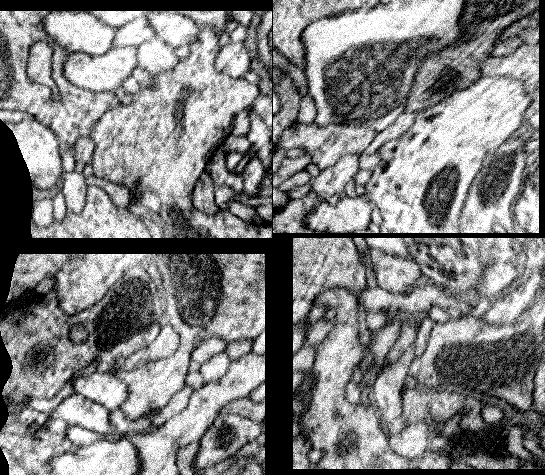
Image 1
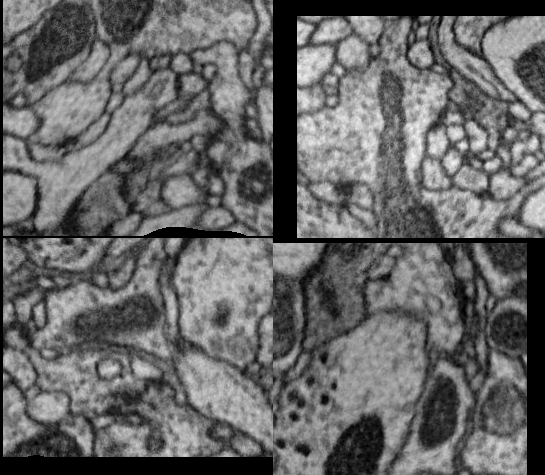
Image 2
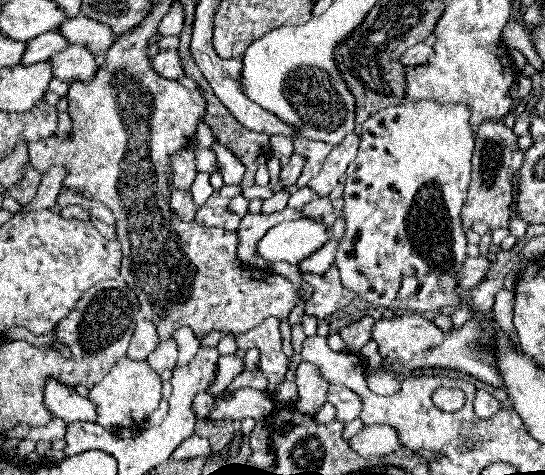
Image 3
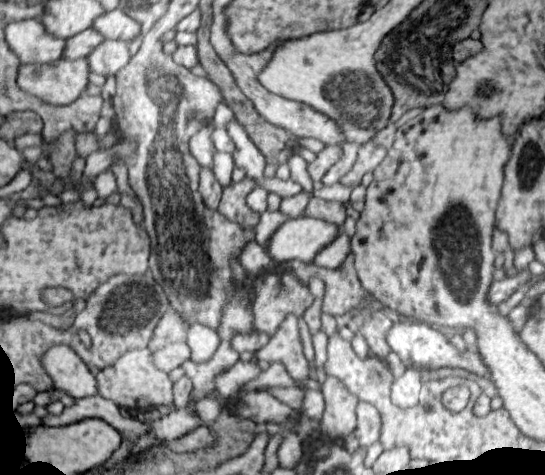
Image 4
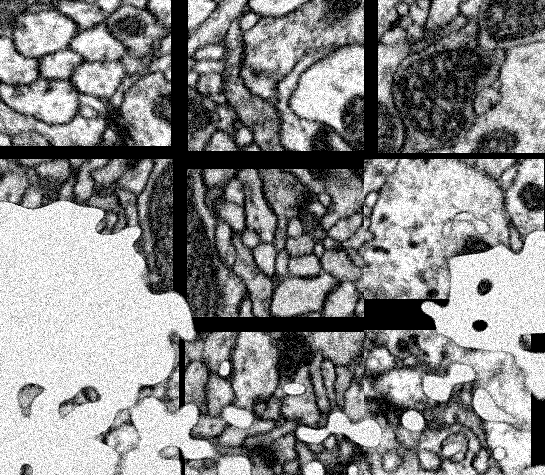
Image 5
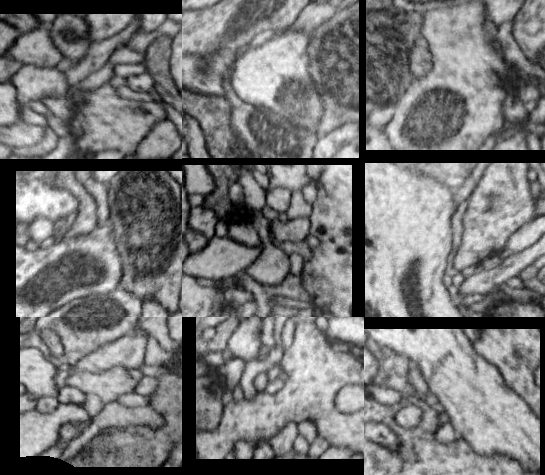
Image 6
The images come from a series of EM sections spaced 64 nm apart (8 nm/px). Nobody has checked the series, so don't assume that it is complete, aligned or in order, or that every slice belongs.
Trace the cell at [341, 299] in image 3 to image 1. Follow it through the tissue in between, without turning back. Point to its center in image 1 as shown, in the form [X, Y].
[393, 274]

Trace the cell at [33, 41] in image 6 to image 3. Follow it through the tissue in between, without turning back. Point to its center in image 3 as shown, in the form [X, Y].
[83, 30]

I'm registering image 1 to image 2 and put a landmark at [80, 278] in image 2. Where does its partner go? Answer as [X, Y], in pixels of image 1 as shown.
[464, 309]

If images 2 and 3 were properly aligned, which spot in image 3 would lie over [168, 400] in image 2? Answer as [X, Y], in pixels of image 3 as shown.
[513, 433]

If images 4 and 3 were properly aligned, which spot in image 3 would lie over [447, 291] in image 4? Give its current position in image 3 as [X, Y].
[428, 278]

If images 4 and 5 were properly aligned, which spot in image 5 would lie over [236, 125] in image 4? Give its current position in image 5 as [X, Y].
[256, 179]

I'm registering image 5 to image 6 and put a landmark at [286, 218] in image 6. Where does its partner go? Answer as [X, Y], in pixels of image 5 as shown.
[349, 247]

